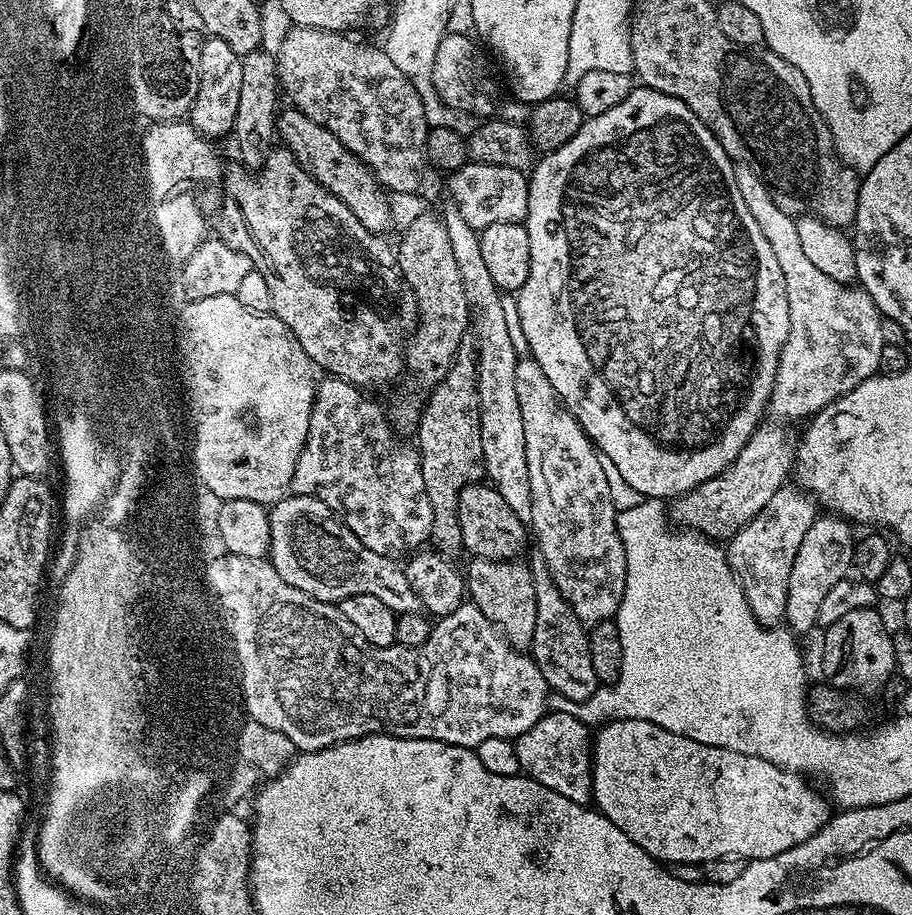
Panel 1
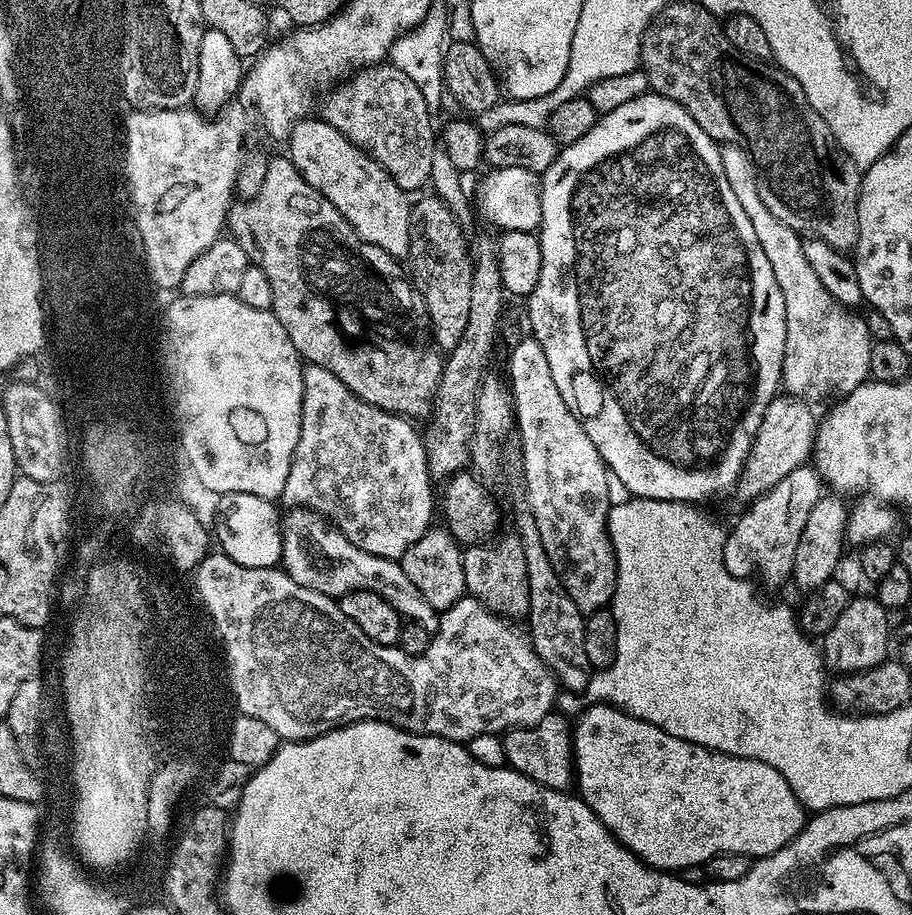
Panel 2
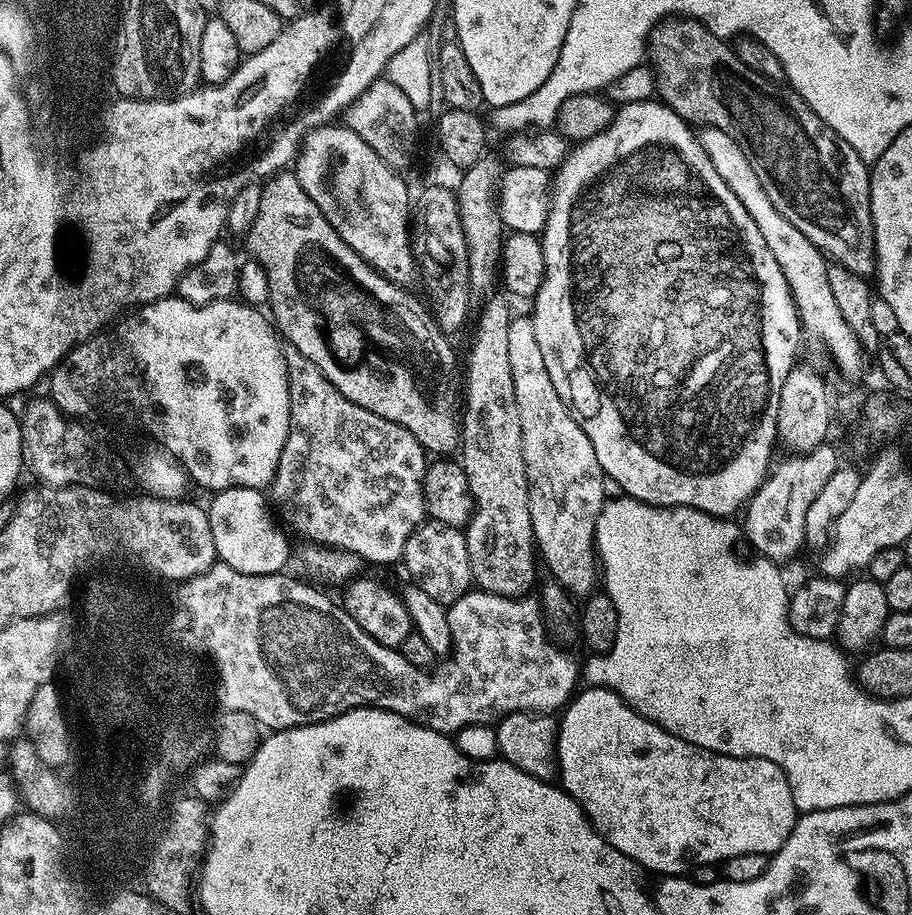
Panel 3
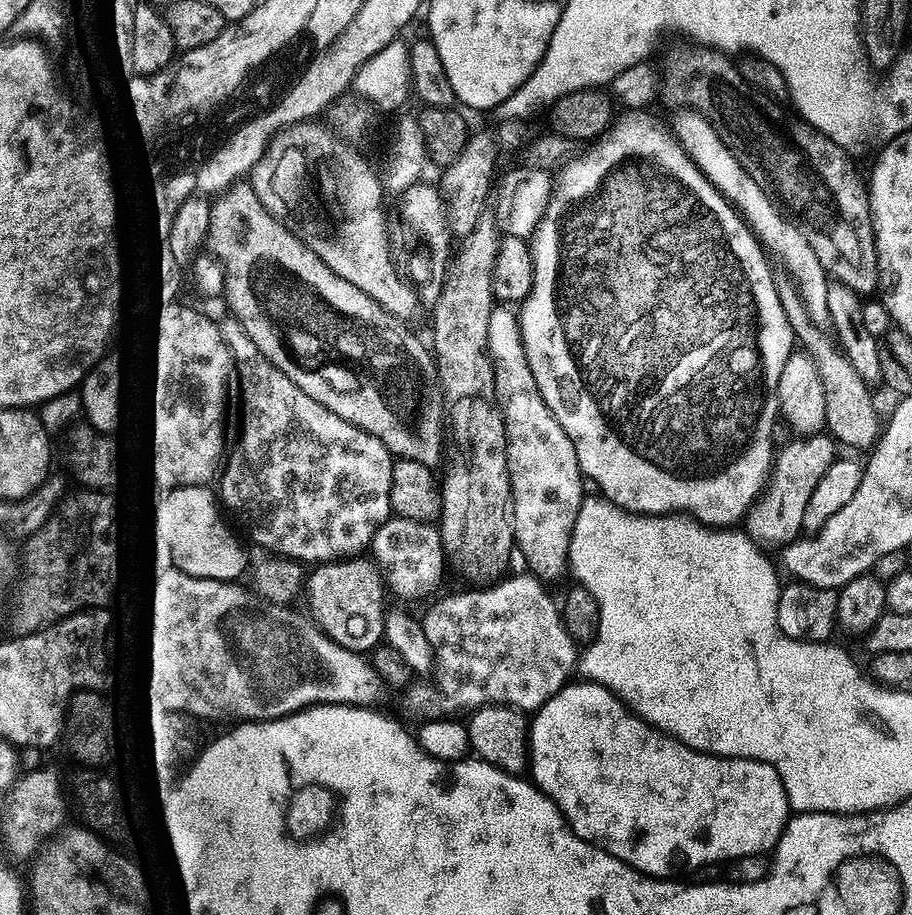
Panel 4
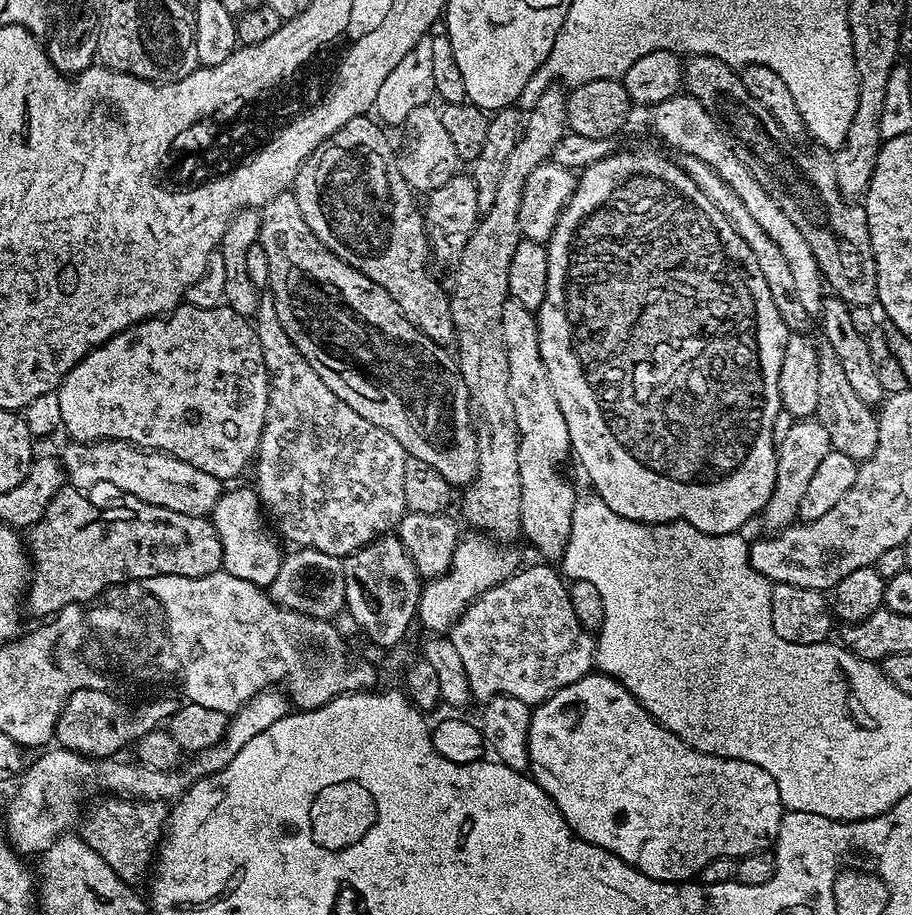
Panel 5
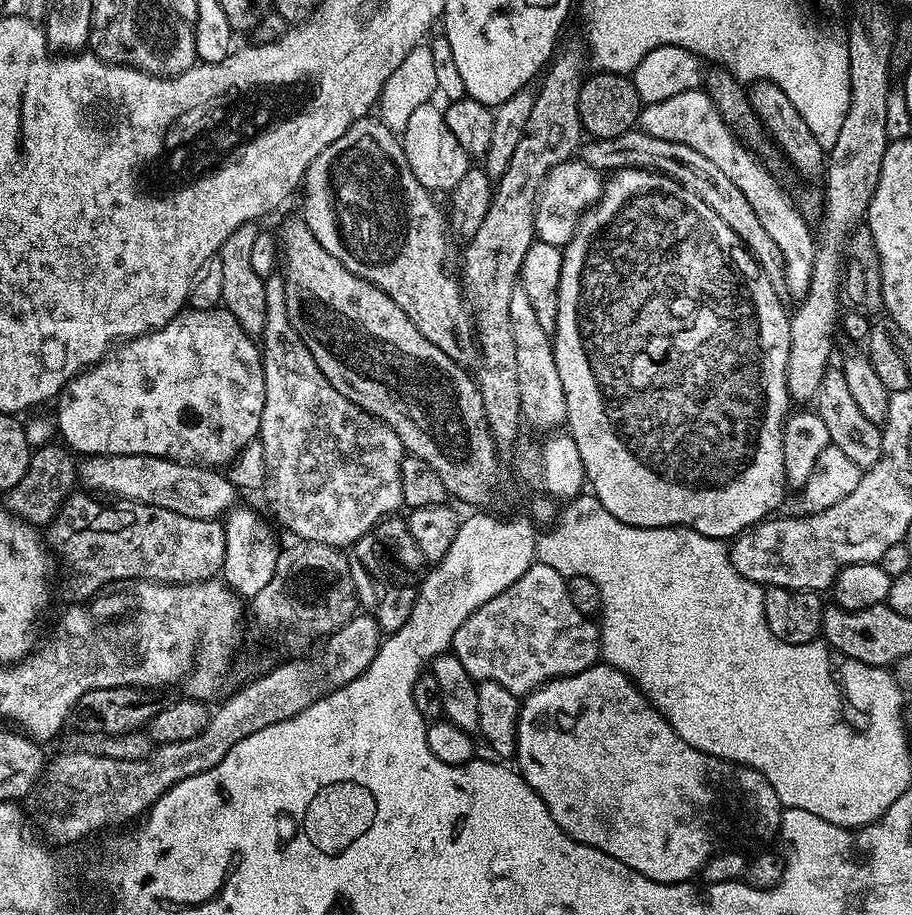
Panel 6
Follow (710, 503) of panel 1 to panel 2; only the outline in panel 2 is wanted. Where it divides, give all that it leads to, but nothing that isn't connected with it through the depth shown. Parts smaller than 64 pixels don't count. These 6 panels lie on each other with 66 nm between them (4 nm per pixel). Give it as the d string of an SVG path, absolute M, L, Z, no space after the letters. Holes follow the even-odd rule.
M777 394L766 410L766 418L756 435L752 452L746 458L740 477L736 479L734 495L743 502L751 502L769 492L790 470L798 470L809 463L816 446L818 416L812 413L807 399L791 394Z

